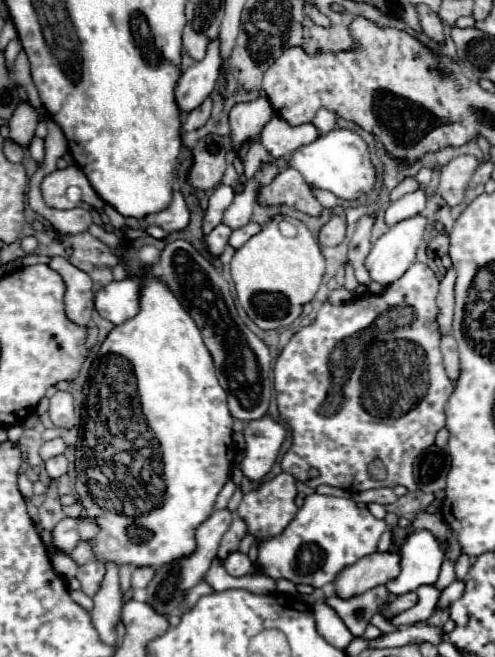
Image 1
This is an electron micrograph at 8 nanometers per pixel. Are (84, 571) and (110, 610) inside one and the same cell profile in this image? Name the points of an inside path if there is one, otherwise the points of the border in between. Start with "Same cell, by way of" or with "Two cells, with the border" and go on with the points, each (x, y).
Two cells, with the border (91, 599), (95, 596), (95, 593), (99, 591), (99, 587), (103, 582), (106, 573), (106, 567), (104, 562)

